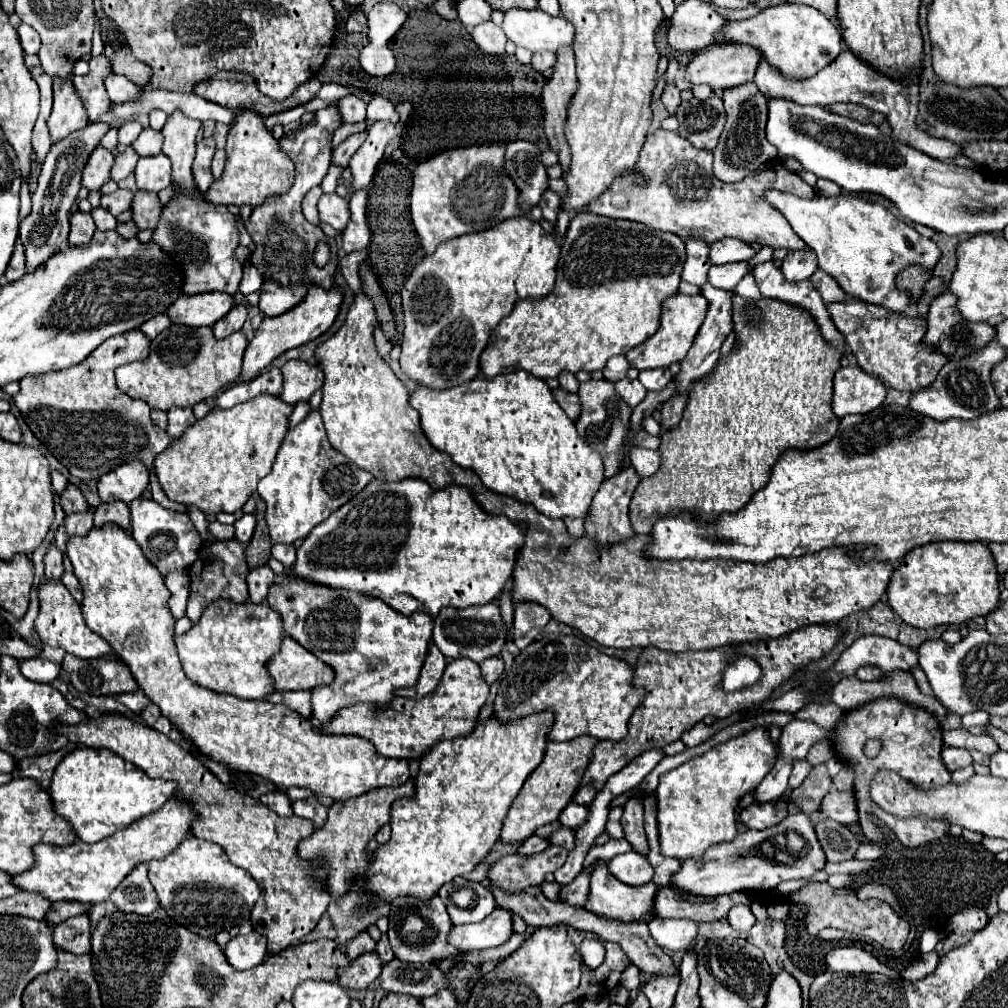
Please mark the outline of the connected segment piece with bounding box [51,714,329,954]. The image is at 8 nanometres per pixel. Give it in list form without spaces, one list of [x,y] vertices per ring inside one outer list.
[[[99,714],[97,718],[87,716],[79,724],[53,722],[51,730],[67,736],[75,744],[107,748],[123,760],[139,766],[149,778],[177,782],[175,796],[187,800],[195,810],[191,834],[219,844],[233,864],[249,872],[255,880],[261,880],[261,896],[251,910],[251,924],[255,932],[267,938],[269,954],[277,954],[301,942],[301,938],[317,926],[321,914],[329,906],[329,894],[321,888],[325,874],[317,864],[309,864],[297,856],[297,844],[313,832],[311,820],[301,820],[299,816],[281,818],[275,812],[269,812],[259,800],[241,796],[233,788],[225,786],[181,744],[125,714]]]

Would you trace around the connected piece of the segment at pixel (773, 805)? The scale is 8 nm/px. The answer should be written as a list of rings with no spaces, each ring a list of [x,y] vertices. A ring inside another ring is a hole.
[[[775,800],[767,804],[755,802],[741,812],[741,820],[751,830],[765,830],[771,826],[777,826],[781,820],[787,818],[787,814],[789,814],[789,808],[785,800]]]

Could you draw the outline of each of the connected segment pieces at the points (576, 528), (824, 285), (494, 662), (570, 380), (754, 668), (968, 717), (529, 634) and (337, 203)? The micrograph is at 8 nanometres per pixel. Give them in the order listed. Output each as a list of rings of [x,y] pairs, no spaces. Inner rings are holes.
[[[563,518],[563,522],[565,522],[565,526],[567,526],[567,532],[569,532],[575,540],[579,540],[581,534],[583,534],[583,520],[581,520],[581,518]]]
[[[817,270],[809,280],[813,282],[815,290],[821,294],[821,298],[823,298],[825,304],[839,302],[839,300],[845,300],[845,298],[847,298],[847,294],[845,294],[843,288],[837,284],[837,280],[833,280],[827,272]]]
[[[487,658],[479,666],[481,666],[483,678],[487,684],[493,684],[495,680],[499,680],[499,676],[503,672],[503,660],[501,658]]]
[[[561,372],[557,380],[559,380],[559,386],[565,388],[567,392],[577,392],[577,388],[579,388],[579,382],[577,382],[575,376],[569,374],[569,372]]]
[[[739,656],[735,662],[731,662],[725,672],[723,672],[723,688],[733,692],[745,686],[755,684],[755,680],[759,680],[761,670],[759,664],[753,662],[749,656]]]
[[[975,710],[975,712],[969,712],[963,716],[963,726],[969,730],[973,726],[985,726],[989,722],[989,714],[983,712],[983,710]]]
[[[519,602],[515,604],[515,620],[513,620],[513,642],[519,650],[523,650],[535,636],[543,630],[543,626],[551,620],[549,610],[541,604]]]
[[[335,192],[333,194],[323,194],[319,198],[319,218],[321,218],[321,222],[325,222],[325,224],[333,226],[335,230],[343,232],[349,218],[351,218],[349,200],[337,196]]]

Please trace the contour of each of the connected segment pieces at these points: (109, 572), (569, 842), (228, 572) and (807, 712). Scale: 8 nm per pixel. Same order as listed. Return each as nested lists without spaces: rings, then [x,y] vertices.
[[[107,524],[105,528],[93,528],[83,538],[71,538],[67,546],[67,556],[75,568],[75,576],[79,578],[83,590],[83,618],[87,626],[99,634],[123,660],[139,688],[145,696],[159,706],[161,714],[177,728],[177,732],[203,756],[213,762],[221,762],[229,770],[251,772],[271,780],[277,788],[309,788],[317,796],[327,796],[331,800],[349,800],[357,798],[373,788],[383,786],[401,786],[411,778],[409,760],[393,760],[383,758],[375,752],[375,746],[369,740],[357,736],[327,736],[321,734],[309,720],[301,718],[297,712],[289,710],[283,704],[273,704],[269,700],[241,700],[231,694],[217,694],[195,684],[181,668],[175,646],[175,618],[169,610],[171,592],[167,590],[163,576],[153,568],[139,544],[115,524]]]
[[[565,826],[557,828],[549,838],[547,838],[549,844],[557,844],[557,846],[563,846],[565,850],[573,850],[573,832]]]
[[[227,540],[227,542],[205,544],[205,548],[201,548],[199,552],[197,562],[193,564],[193,568],[189,568],[191,592],[189,592],[189,602],[187,602],[187,618],[197,624],[201,614],[207,610],[211,602],[215,602],[215,598],[245,604],[247,602],[247,582],[245,582],[247,572],[249,568],[245,564],[245,548],[241,546],[241,542]]]
[[[825,702],[825,704],[809,704],[803,710],[799,710],[795,716],[801,720],[811,720],[821,728],[831,730],[841,714],[843,714],[841,708],[835,708],[833,702]]]

